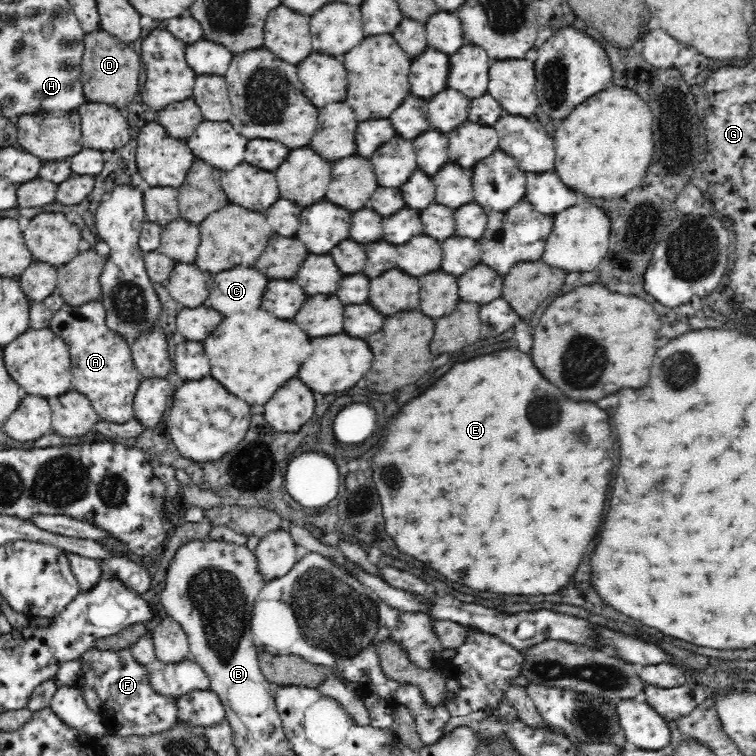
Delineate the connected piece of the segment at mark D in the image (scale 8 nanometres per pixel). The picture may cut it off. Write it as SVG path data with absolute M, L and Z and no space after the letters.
M102 30L85 33L84 56L81 62L81 83L85 100L88 103L106 103L116 109L124 108L134 100L138 92L138 76L140 76L140 60L128 43Z

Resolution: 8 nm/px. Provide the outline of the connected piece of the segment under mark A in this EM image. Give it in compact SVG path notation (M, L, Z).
M100 299L77 307L64 302L52 315L49 328L68 344L74 362L74 388L90 398L99 420L125 424L135 418L133 401L142 378L133 363L130 342L108 329L105 318L106 309Z

